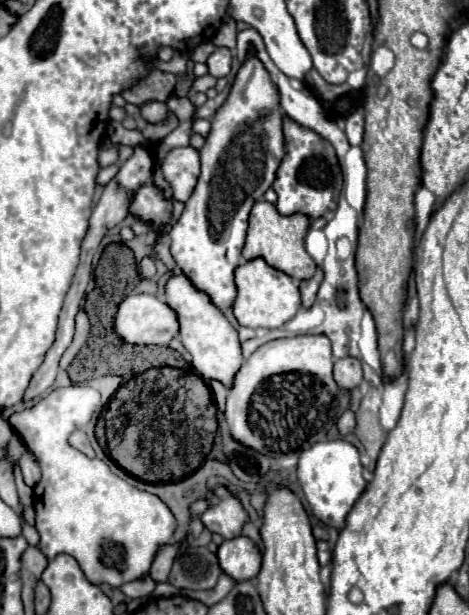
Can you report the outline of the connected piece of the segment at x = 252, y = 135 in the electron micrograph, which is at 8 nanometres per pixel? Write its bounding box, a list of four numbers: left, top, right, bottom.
[168,59,284,309]

